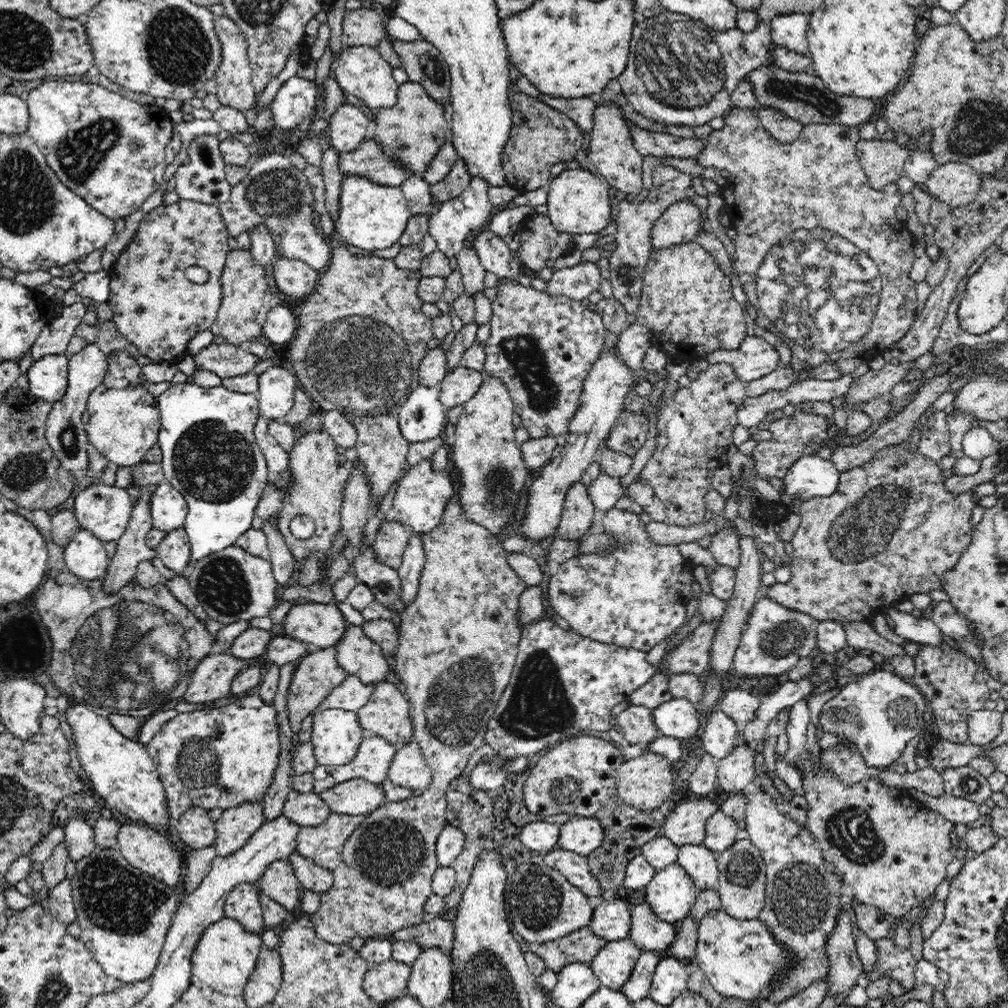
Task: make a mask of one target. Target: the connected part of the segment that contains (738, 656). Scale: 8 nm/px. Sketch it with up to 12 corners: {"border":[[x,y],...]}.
{"border":[[760,596],[734,675],[783,677],[818,647],[818,621]]}

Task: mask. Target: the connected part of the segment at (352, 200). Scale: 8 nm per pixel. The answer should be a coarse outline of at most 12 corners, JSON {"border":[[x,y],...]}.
{"border":[[342,178],[337,234],[360,250],[394,246],[410,213],[400,187]]}

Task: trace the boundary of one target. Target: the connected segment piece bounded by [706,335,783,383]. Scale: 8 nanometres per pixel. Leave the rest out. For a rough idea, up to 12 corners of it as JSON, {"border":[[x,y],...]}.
{"border":[[749,336],[738,350],[706,354],[729,364],[745,383],[780,366],[778,350],[763,336]]}

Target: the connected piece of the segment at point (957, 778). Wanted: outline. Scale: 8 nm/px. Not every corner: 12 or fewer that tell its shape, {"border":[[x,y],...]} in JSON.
{"border":[[972,766],[939,773],[948,794],[979,805],[992,792],[987,777]]}

